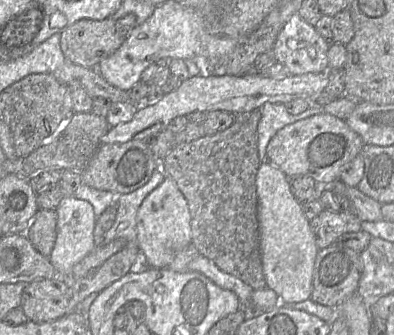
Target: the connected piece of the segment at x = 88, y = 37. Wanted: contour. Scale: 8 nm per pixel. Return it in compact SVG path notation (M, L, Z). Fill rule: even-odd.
M111 17L82 19L61 32L60 47L67 62L97 68L125 39L116 32L116 21Z

